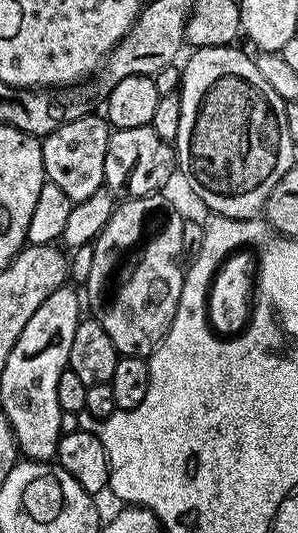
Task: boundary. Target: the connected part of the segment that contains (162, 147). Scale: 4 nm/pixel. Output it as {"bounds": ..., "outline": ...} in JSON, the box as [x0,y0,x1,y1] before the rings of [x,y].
{"bounds":[105,126,174,200],"outline":[[[152,126],[117,129],[110,134],[105,158],[105,187],[116,192],[122,200],[160,192],[169,179],[169,170],[174,167],[174,148],[161,139]]]}

